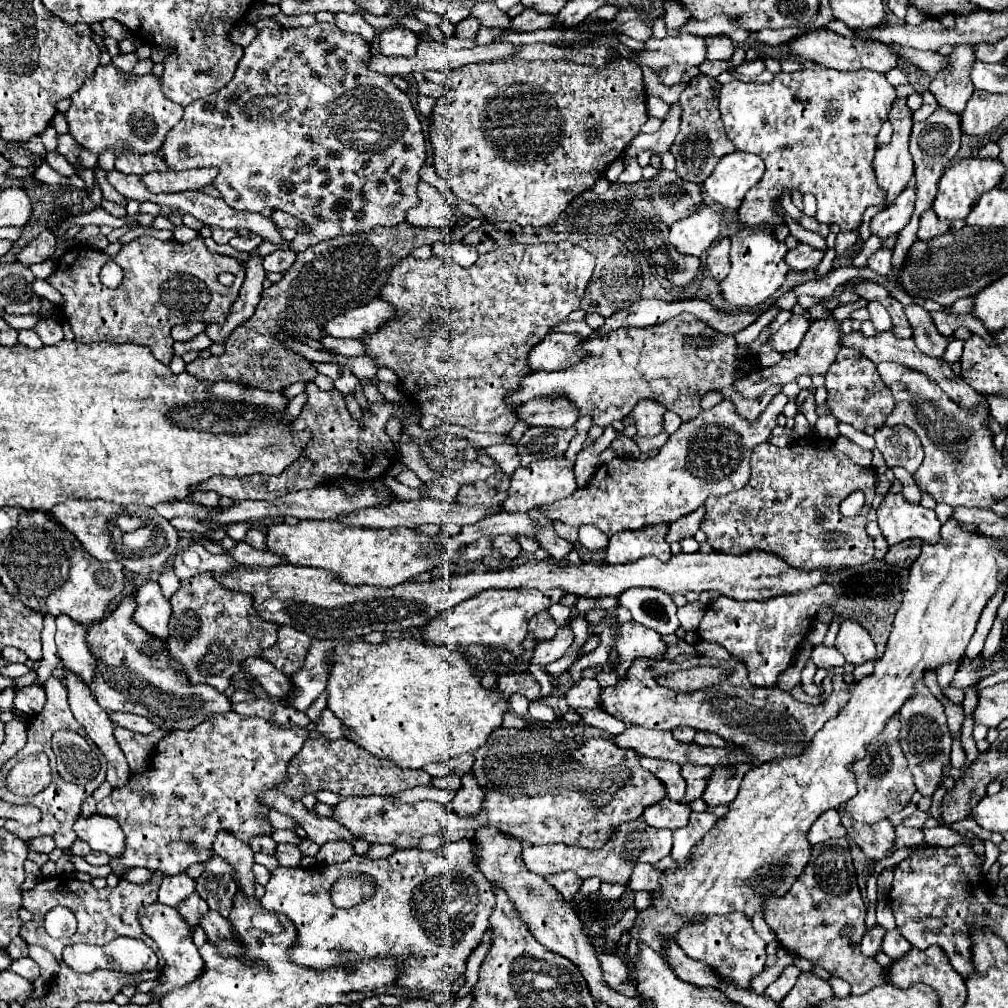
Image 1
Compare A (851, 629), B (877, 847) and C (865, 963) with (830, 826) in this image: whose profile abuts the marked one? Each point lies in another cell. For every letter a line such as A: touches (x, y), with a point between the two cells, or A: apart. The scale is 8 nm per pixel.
A: apart
B: touches (842, 823)
C: touches (829, 840)

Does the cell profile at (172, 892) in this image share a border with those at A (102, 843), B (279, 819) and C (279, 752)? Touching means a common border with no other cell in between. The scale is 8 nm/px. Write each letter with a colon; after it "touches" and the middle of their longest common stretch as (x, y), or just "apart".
A: apart
B: apart
C: touches (175, 873)

